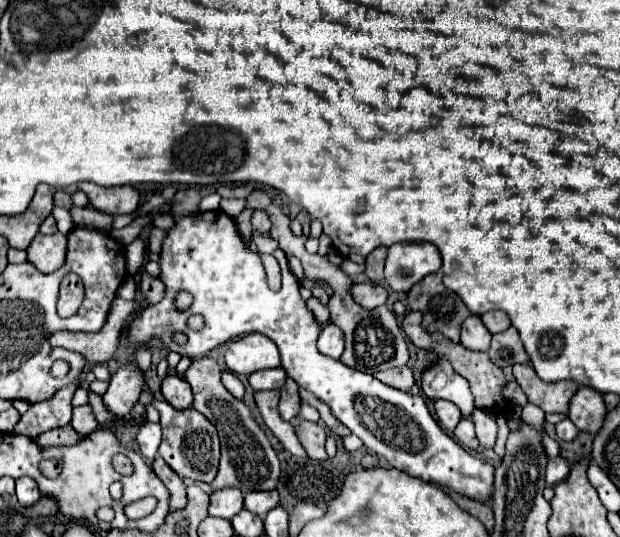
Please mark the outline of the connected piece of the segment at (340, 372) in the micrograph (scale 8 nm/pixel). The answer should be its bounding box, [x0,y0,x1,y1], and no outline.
[127,210,493,502]

